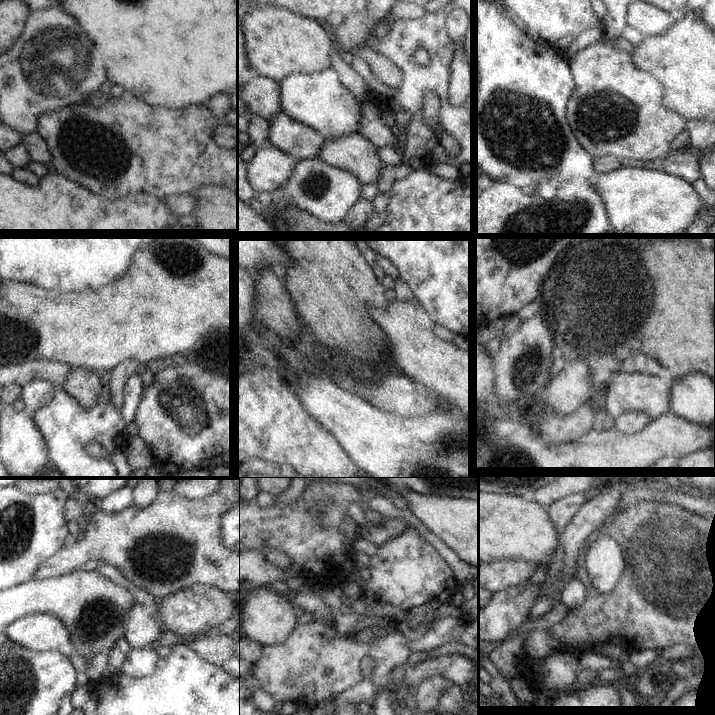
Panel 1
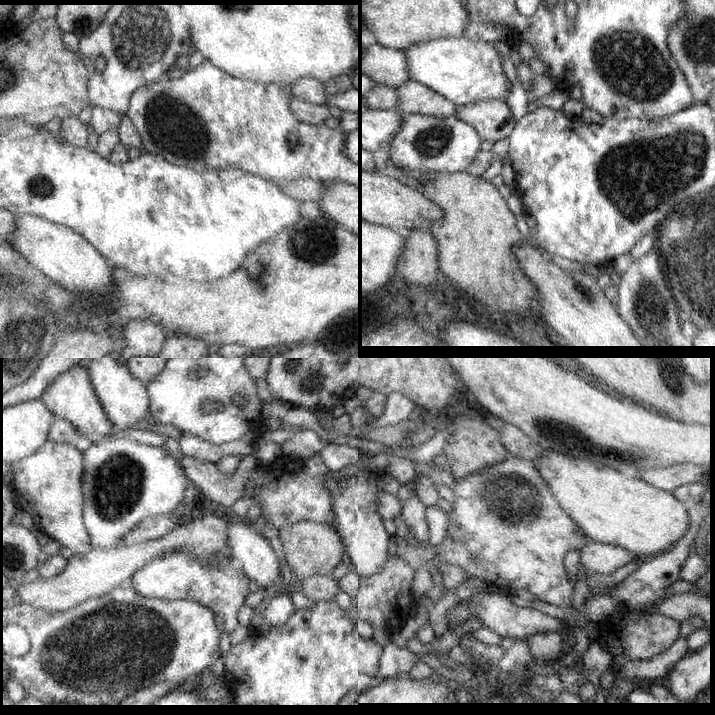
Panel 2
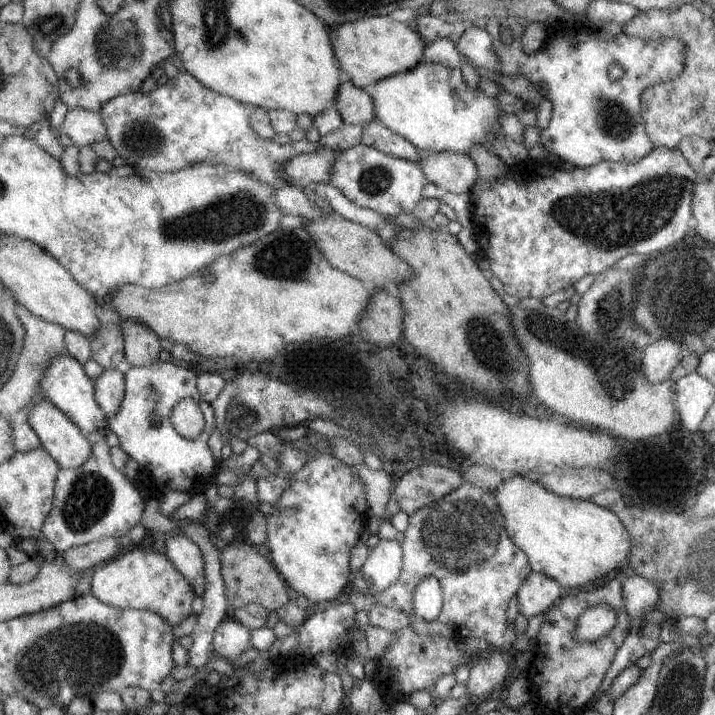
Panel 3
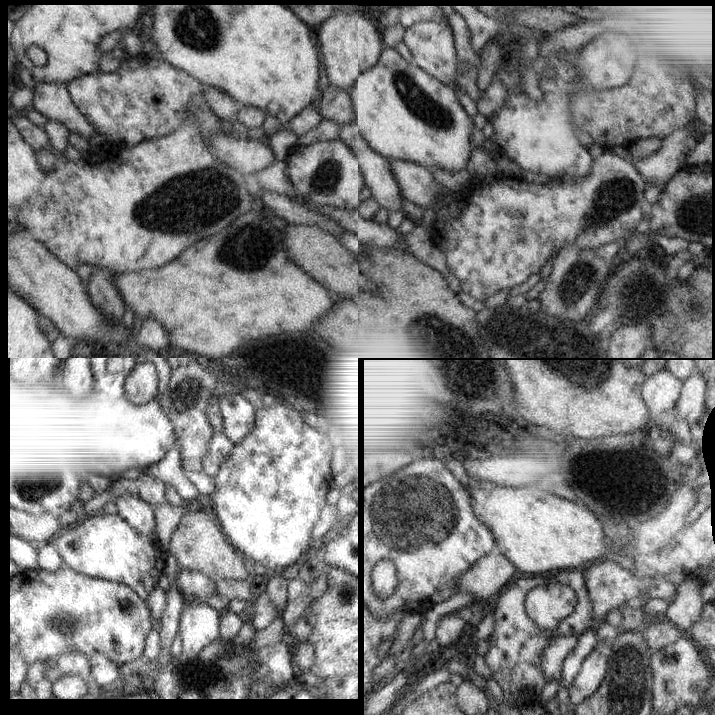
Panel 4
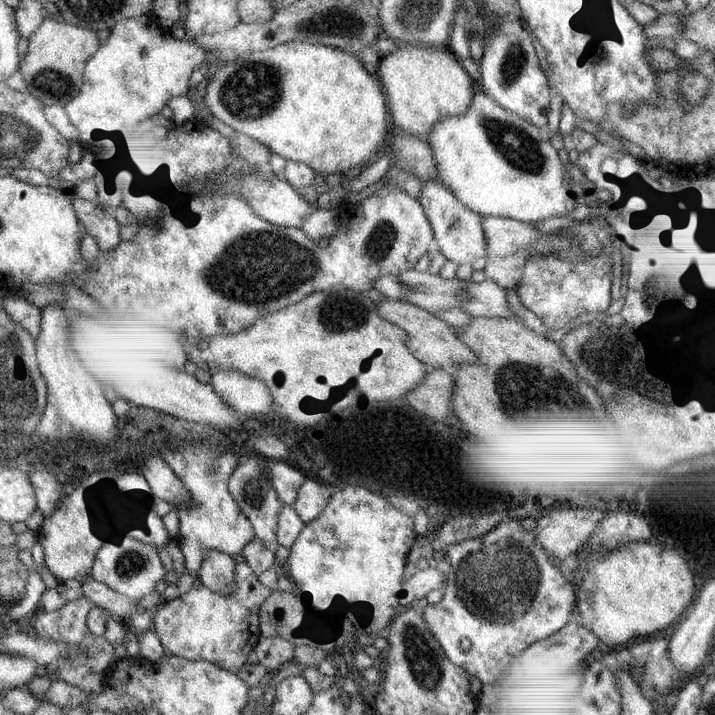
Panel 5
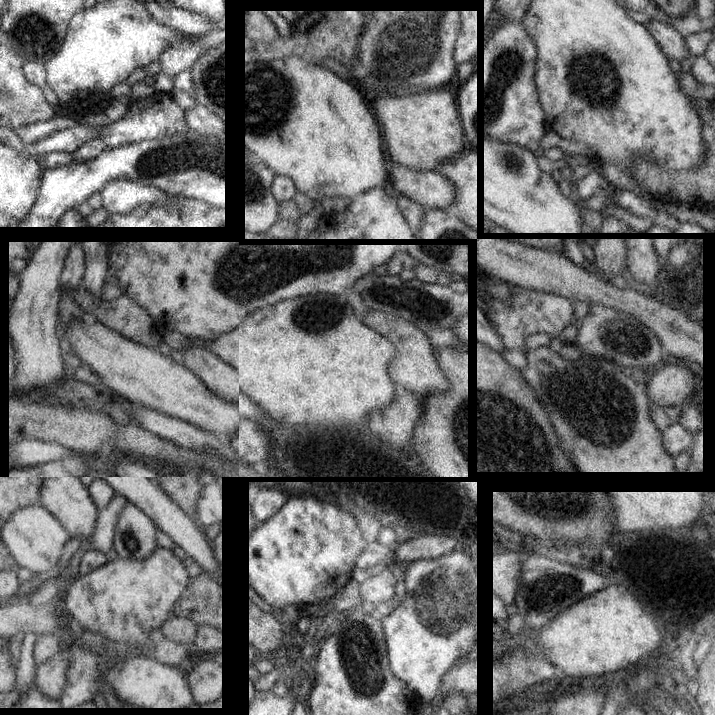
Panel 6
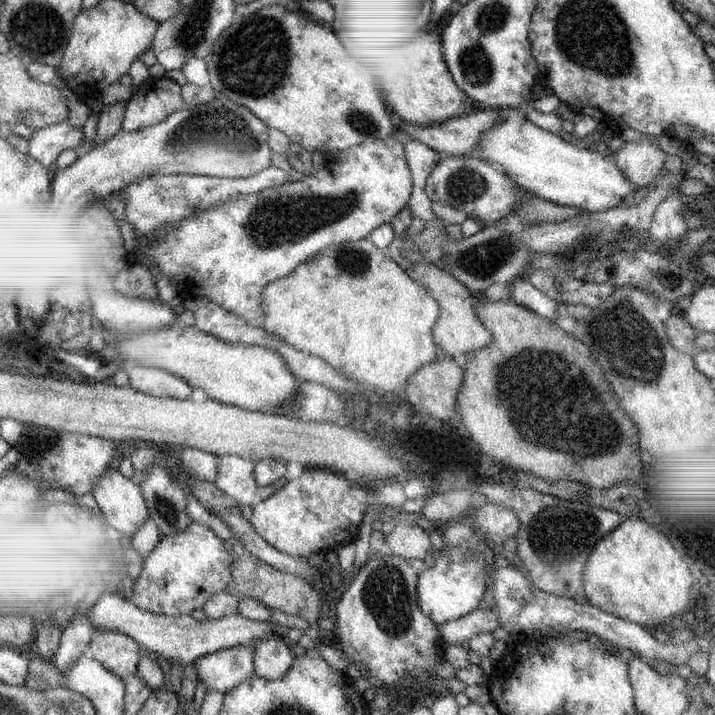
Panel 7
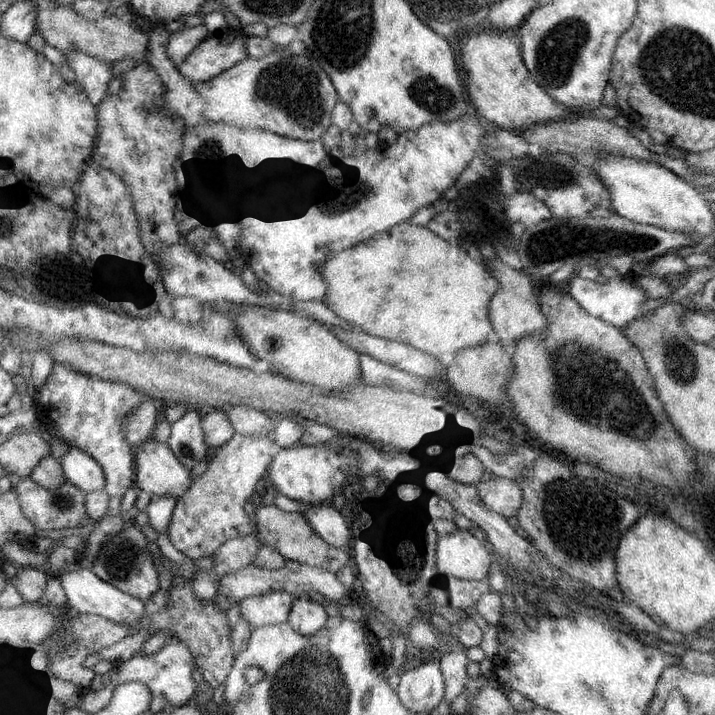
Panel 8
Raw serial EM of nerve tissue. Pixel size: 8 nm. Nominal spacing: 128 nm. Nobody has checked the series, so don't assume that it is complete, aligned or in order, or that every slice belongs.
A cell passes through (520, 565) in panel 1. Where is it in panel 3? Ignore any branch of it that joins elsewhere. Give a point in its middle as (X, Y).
(536, 593)

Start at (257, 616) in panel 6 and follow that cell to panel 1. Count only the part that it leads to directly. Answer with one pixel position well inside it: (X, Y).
(194, 611)

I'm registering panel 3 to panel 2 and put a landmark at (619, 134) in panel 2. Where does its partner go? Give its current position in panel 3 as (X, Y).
(580, 174)

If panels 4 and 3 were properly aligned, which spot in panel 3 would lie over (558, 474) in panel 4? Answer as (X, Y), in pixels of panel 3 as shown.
(602, 484)

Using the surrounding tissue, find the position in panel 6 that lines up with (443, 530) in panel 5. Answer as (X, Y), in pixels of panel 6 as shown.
(397, 543)

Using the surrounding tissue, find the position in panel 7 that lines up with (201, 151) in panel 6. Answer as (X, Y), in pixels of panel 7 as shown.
(214, 129)

